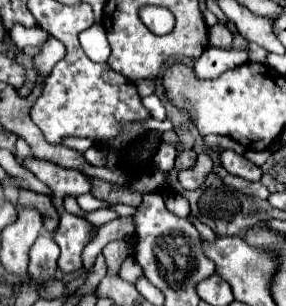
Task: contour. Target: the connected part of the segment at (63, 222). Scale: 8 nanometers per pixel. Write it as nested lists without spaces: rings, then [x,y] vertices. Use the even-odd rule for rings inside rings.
[[[61,211],[59,227],[53,233],[53,241],[61,249],[61,257],[57,261],[57,267],[63,273],[75,273],[83,269],[83,247],[91,241],[91,223],[83,217],[71,215],[67,211]]]

